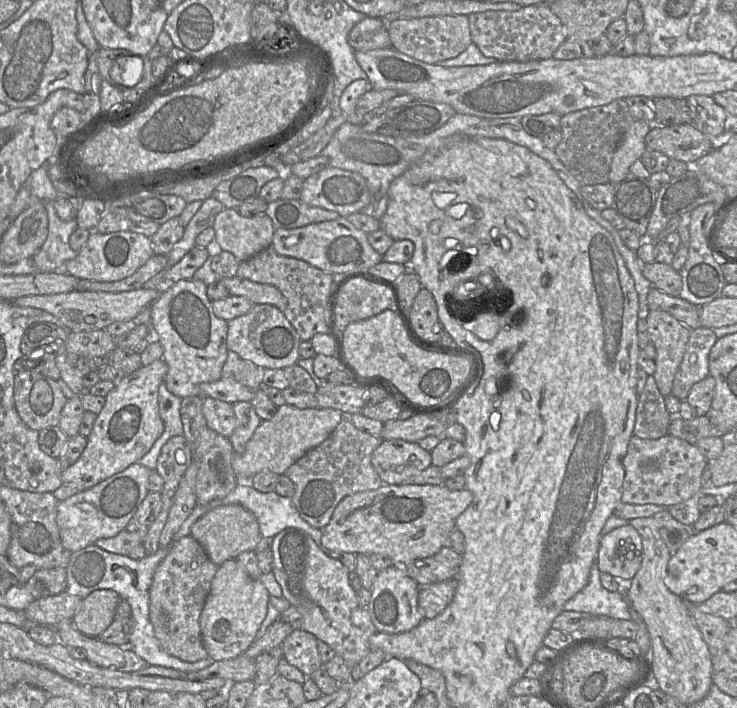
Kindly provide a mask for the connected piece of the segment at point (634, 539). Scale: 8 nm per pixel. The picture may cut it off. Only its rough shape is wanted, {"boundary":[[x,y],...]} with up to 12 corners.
{"boundary":[[632,525],[601,537],[600,572],[628,583],[641,560]]}

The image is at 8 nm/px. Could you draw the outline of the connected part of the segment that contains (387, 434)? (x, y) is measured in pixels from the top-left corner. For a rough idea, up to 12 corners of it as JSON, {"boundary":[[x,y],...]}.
{"boundary":[[429,415],[384,423],[382,440],[444,437],[448,423]]}

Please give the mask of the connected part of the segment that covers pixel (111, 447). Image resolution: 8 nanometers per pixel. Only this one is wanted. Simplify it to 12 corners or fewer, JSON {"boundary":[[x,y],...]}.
{"boundary":[[166,362],[105,397],[63,484],[87,490],[139,462],[164,431]]}

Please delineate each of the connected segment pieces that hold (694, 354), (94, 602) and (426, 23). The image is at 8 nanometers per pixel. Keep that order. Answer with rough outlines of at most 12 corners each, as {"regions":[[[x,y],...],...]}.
{"regions":[[[692,329],[673,379],[672,394],[686,400],[709,374],[712,329]],[[91,592],[73,617],[75,628],[98,638],[114,621],[121,597]],[[467,15],[388,22],[394,49],[429,64],[472,43]]]}

